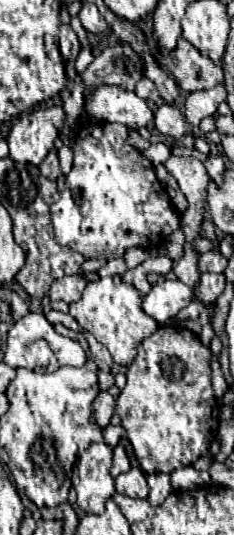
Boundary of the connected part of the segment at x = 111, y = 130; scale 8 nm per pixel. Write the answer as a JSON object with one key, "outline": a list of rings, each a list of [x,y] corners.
{"outline":[[[78,123],[72,145],[74,165],[66,177],[66,189],[60,193],[60,201],[50,207],[50,213],[54,239],[72,251],[78,251],[84,255],[84,259],[116,259],[122,257],[130,247],[148,249],[150,245],[158,245],[162,239],[180,229],[180,217],[156,177],[152,161],[128,143],[128,135],[132,131],[138,129],[130,129],[122,123]]]}

